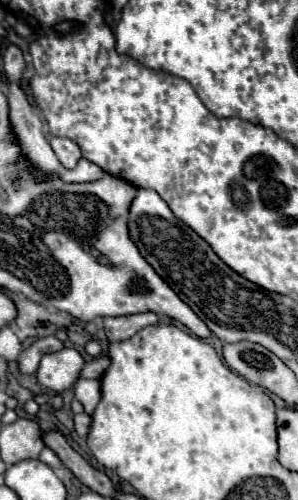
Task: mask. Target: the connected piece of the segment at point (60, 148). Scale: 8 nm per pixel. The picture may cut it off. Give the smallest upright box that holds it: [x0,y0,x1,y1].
[49,137,81,169]

